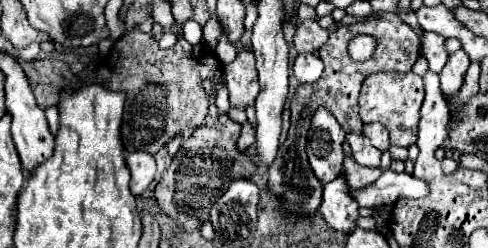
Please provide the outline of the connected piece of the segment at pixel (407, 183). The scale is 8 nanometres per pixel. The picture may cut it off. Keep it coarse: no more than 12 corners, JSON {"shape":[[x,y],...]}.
{"shape":[[386,170],[372,186],[352,190],[364,208],[424,198],[428,182]]}

